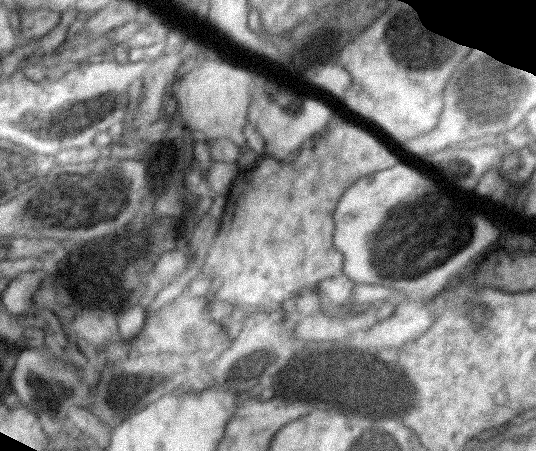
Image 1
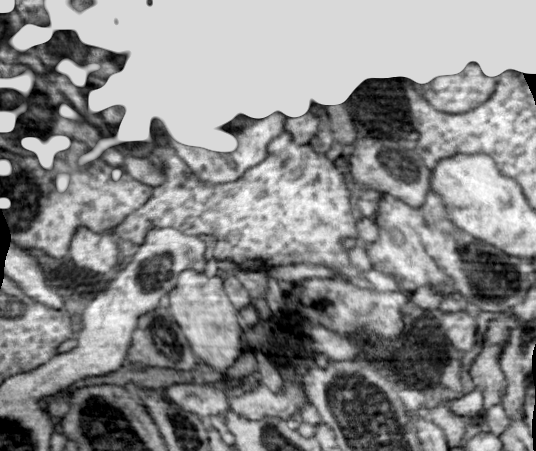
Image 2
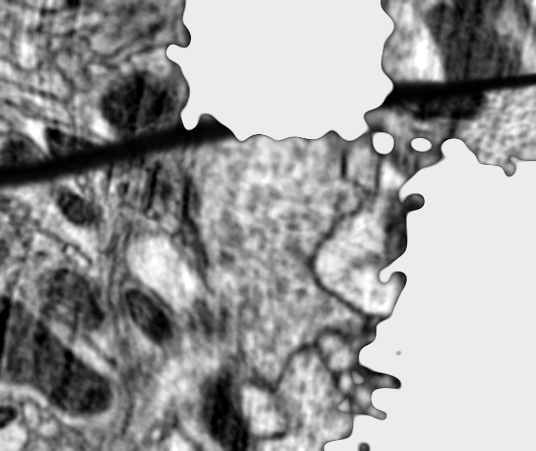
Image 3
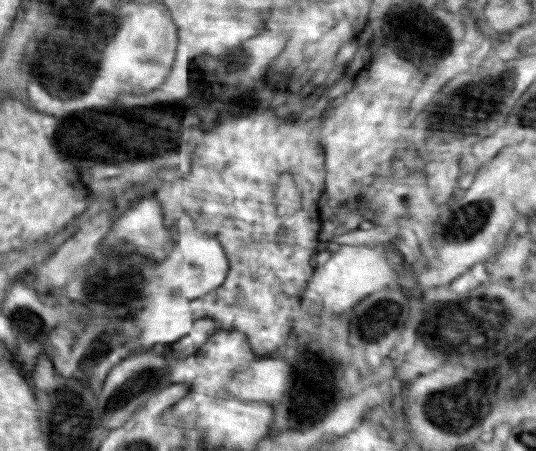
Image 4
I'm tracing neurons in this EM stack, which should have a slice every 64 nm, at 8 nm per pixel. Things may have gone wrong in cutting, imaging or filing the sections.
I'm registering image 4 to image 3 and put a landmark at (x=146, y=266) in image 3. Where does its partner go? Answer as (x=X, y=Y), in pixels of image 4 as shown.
(x=374, y=273)

